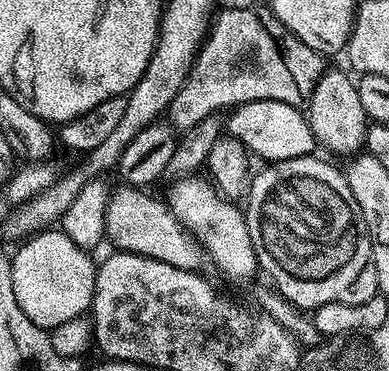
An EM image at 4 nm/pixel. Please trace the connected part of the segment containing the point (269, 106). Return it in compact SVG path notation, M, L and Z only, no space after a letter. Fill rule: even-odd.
M256 100L246 104L238 104L227 116L227 132L243 146L249 149L254 156L261 157L262 161L286 160L287 158L299 158L308 156L314 151L315 141L313 131L309 125L309 117L304 111L295 106L287 106L287 102L275 102L274 100Z

